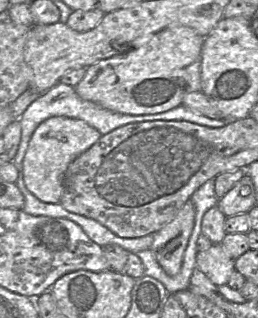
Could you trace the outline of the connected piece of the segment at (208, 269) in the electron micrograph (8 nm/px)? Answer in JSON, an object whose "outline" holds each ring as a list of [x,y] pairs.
{"outline":[[[221,244],[197,252],[196,267],[216,286],[226,285],[235,270],[234,260]]]}

